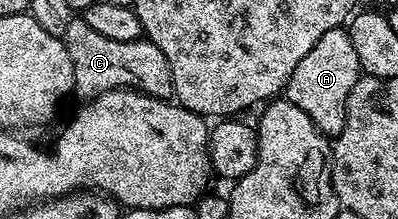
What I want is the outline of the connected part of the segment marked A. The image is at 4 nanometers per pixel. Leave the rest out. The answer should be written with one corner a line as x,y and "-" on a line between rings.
340,26
329,30
329,34
321,34
321,38
317,38
317,46
301,58
297,70
293,70
293,78
289,78
285,96
293,102
293,106
305,110
305,114
313,118
324,136
334,138
345,126
349,94
360,78
361,69
350,34
346,27

